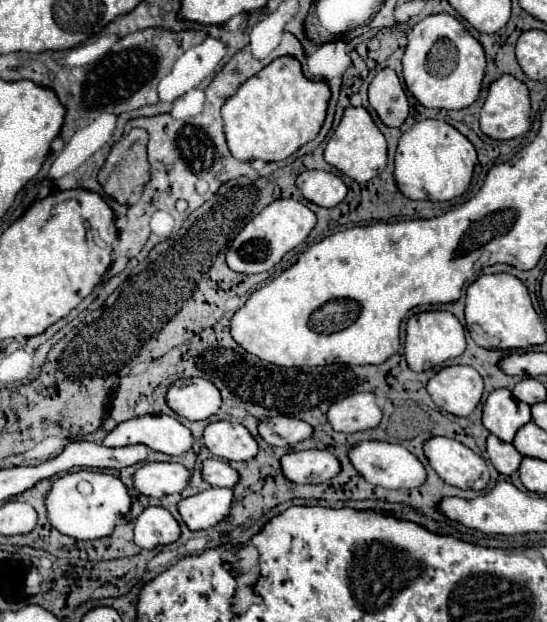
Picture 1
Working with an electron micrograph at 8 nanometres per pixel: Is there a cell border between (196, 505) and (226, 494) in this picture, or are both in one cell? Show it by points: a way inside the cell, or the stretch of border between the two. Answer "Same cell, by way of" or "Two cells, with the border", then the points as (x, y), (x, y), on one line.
Same cell, by way of (211, 493)

